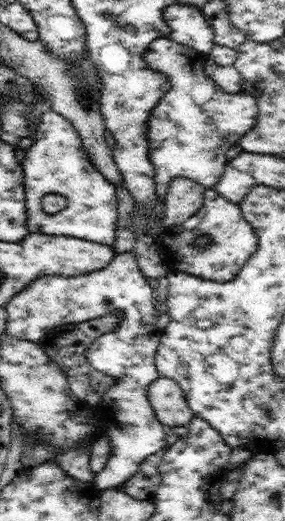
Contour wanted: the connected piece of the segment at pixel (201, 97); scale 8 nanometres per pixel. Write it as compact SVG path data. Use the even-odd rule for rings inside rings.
M169 37L151 41L143 54L147 67L161 71L169 77L169 90L154 106L148 119L147 142L149 156L155 170L157 225L165 215L165 197L169 183L175 178L189 178L202 184L205 189L214 188L223 174L227 162L226 152L238 144L257 122L258 104L253 95L247 93L228 94L210 77L206 70L209 54L181 45Z

